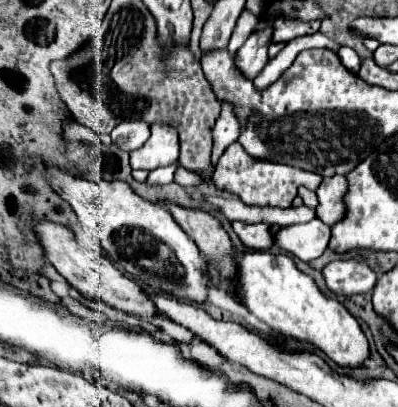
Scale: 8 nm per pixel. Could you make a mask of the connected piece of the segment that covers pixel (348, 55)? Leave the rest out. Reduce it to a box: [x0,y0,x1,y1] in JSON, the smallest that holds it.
[341,46,361,72]

